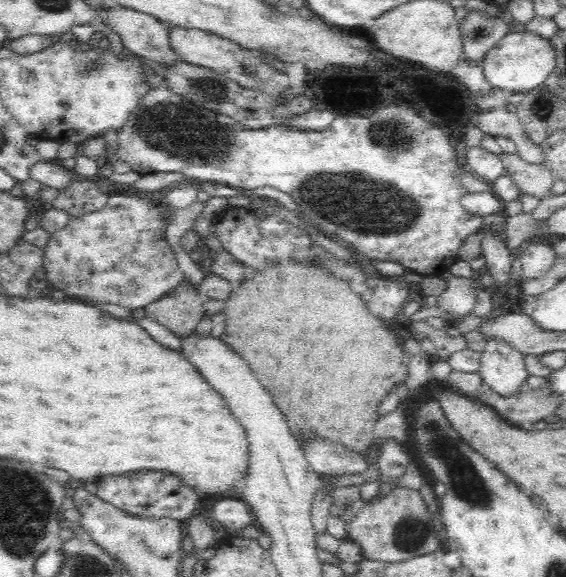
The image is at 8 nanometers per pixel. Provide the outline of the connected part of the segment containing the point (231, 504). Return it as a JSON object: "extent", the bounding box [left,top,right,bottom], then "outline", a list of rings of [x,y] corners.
{"extent":[210,498,256,535],"outline":[[[224,498],[212,507],[210,517],[218,521],[221,529],[230,535],[239,535],[240,529],[256,524],[252,510],[243,500]]]}

